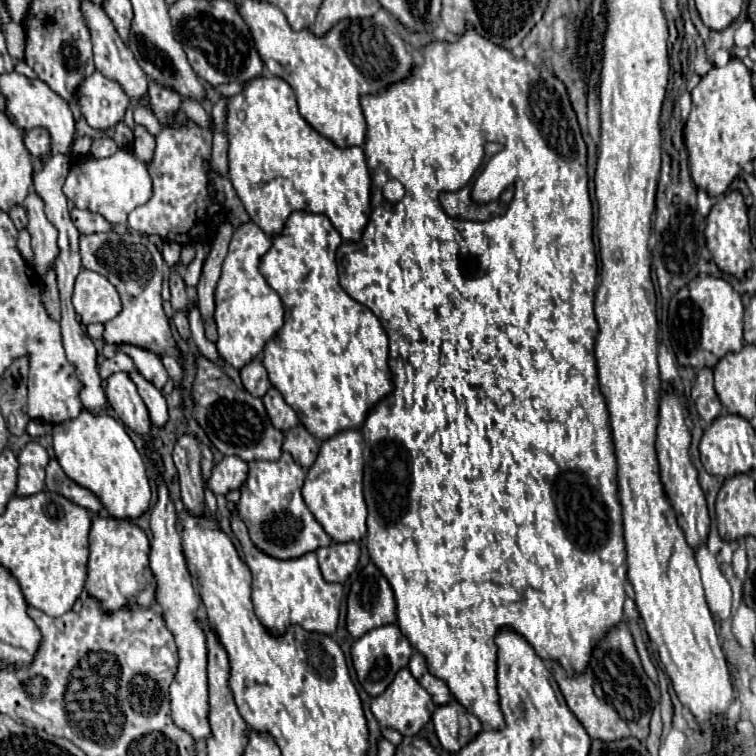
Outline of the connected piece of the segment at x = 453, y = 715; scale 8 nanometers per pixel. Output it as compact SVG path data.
M453 696L447 704L439 704L433 712L435 732L445 750L457 754L463 744L481 732L481 722L467 712Z

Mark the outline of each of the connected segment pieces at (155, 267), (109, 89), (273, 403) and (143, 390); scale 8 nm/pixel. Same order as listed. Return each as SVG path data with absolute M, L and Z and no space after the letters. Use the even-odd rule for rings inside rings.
M105 232L89 236L81 234L79 254L83 266L87 270L103 274L117 288L121 298L121 312L113 320L105 322L103 340L109 344L133 344L139 348L147 348L157 356L181 356L181 350L171 336L171 326L161 306L161 282L165 270L159 250L147 244L141 234Z
M101 72L87 76L77 88L77 104L83 118L95 130L107 130L123 120L127 104L127 94L119 84L107 80Z
M269 388L267 394L263 396L263 404L267 408L267 414L271 418L271 422L275 424L275 428L287 432L287 428L293 428L295 424L299 424L295 410L283 400L281 392L277 388Z
M131 370L131 372L129 372L129 378L135 382L141 398L143 398L147 410L149 410L149 416L151 416L153 424L163 426L169 416L167 416L167 404L165 404L165 398L163 398L161 390L157 390L151 382L147 382L147 380L139 374L139 370Z

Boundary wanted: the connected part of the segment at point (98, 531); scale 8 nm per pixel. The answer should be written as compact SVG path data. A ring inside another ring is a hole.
M95 516L89 532L89 564L85 590L95 596L103 610L115 610L123 604L139 604L145 608L155 606L155 578L147 564L149 540L145 532L129 520L113 516Z

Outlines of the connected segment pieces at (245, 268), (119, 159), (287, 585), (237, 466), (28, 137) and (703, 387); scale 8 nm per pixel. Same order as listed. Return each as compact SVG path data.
M253 220L237 226L221 266L221 278L215 286L215 324L219 332L217 350L221 358L237 370L243 368L247 360L257 358L263 344L283 326L283 302L259 272L259 260L269 246L269 236Z
M117 150L107 158L83 156L77 162L73 160L63 192L67 200L73 202L77 208L99 212L113 226L121 226L127 222L131 210L151 198L151 178L147 174L147 166L139 162L131 150Z
M237 512L231 514L231 528L237 540L241 542L245 562L253 574L251 600L253 600L255 614L261 620L261 624L275 634L283 634L287 626L291 624L301 624L309 632L323 632L323 634L333 636L337 628L337 620L339 620L339 602L343 596L343 586L323 580L315 552L307 552L299 558L279 560L261 552L251 542L247 528L241 522Z
M225 456L215 468L207 482L207 486L215 494L227 494L231 490L241 488L241 484L247 480L247 462L239 456Z
M33 128L25 134L25 146L33 158L47 160L51 156L51 136L47 128Z
M703 368L697 372L695 384L691 388L691 398L695 402L699 418L705 422L713 422L723 412L723 406L713 388L713 370L711 368Z

